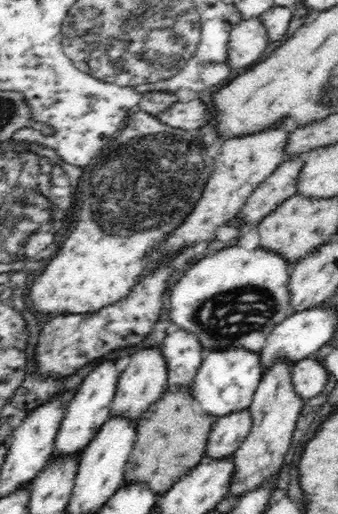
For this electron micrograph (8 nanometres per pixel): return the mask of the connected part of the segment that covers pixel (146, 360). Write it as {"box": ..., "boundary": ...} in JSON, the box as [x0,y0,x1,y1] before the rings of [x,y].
{"box":[110,346,167,419],"boundary":[[[160,346],[140,349],[131,356],[130,363],[119,374],[113,401],[110,405],[111,415],[139,419],[149,406],[154,404],[167,388],[167,366]]]}

